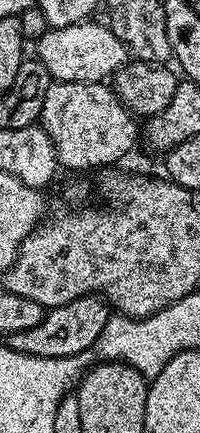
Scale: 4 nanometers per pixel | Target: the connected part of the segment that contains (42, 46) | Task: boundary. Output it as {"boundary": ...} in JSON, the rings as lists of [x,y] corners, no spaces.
{"boundary":[[[94,20],[76,22],[70,26],[57,26],[49,29],[35,43],[36,61],[47,68],[50,79],[59,82],[105,82],[112,79],[130,61],[129,49],[109,30]]]}

